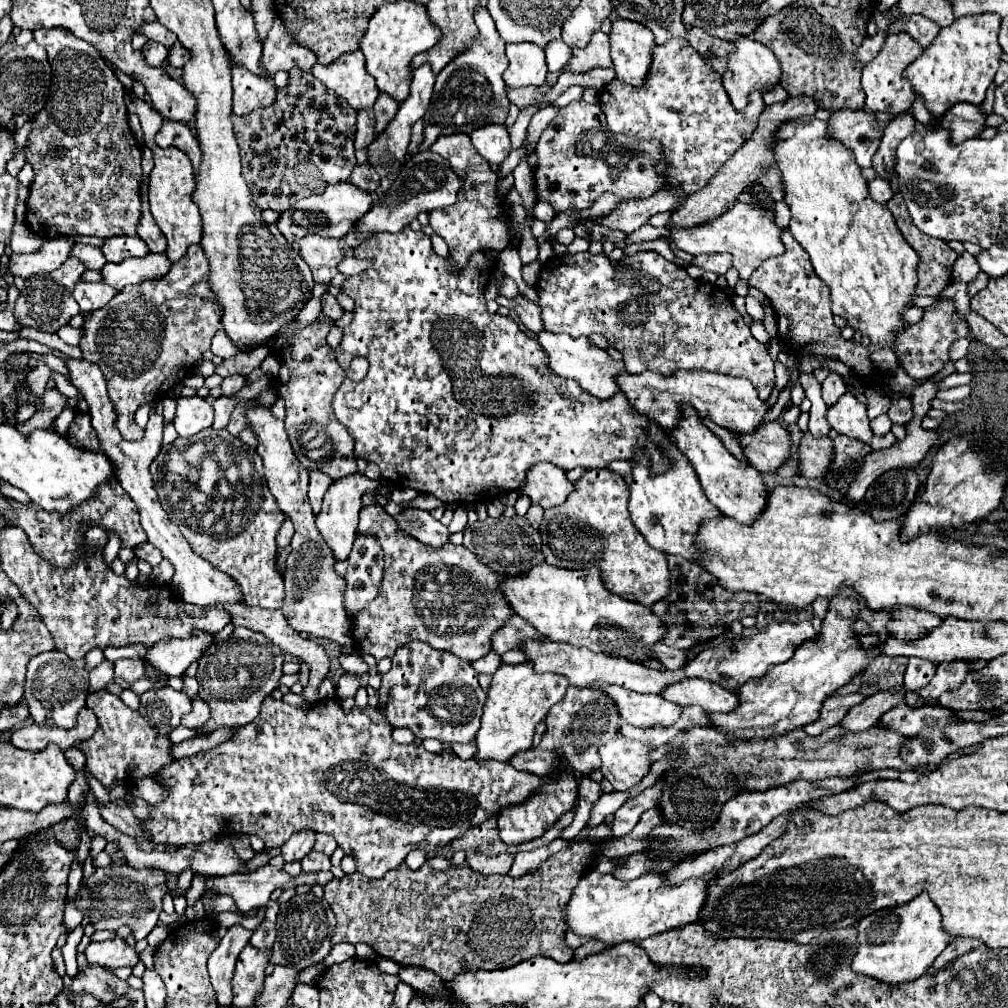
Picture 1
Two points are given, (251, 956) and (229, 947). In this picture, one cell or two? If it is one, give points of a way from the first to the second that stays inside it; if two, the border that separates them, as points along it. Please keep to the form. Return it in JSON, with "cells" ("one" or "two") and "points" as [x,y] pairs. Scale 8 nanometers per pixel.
{"cells":"two","points":[[232,1005],[232,980],[234,970],[238,961],[238,956],[241,954],[241,951],[248,944],[250,944]]}

